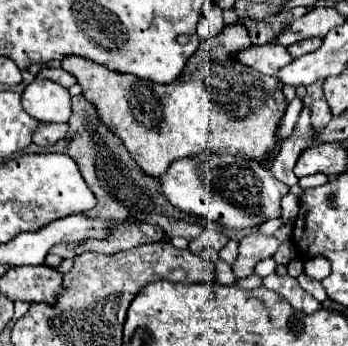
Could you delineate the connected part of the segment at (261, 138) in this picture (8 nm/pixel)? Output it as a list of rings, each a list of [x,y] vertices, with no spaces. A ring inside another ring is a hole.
[[[243,23],[225,25],[219,35],[199,45],[199,49],[187,61],[185,71],[169,85],[139,79],[129,73],[117,73],[79,55],[67,55],[63,59],[63,69],[77,77],[77,83],[83,87],[83,97],[95,105],[101,121],[109,129],[113,129],[117,137],[121,137],[123,145],[127,147],[131,157],[137,161],[137,165],[147,175],[159,177],[161,173],[165,173],[171,161],[179,157],[193,157],[205,149],[215,149],[215,151],[223,151],[229,155],[239,155],[239,157],[247,157],[255,161],[263,161],[273,151],[275,131],[287,109],[287,103],[281,93],[281,81],[277,81],[277,77],[261,75],[255,69],[249,69],[233,59],[237,51],[247,49],[249,45],[251,41]],[[131,89],[133,89],[133,113],[129,107]]]

